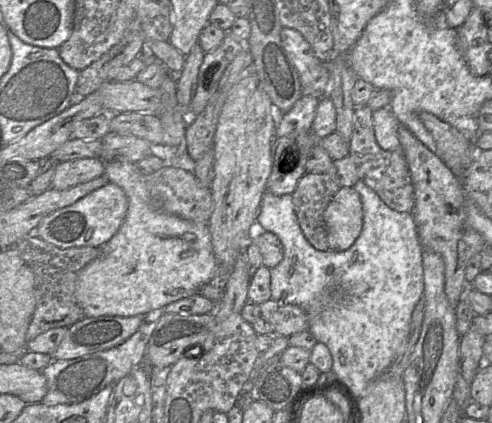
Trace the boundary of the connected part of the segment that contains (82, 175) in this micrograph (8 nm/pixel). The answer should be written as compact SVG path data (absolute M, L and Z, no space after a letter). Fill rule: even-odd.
M99 157L68 160L58 163L51 187L64 190L105 174L106 163Z

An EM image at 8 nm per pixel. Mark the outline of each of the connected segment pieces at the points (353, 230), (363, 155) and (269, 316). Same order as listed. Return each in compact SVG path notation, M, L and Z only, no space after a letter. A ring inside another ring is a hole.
M341 187L329 202L324 221L329 250L347 250L358 238L363 226L363 206L354 187Z
M366 105L355 108L348 156L353 159L356 165L359 180L375 191L388 207L398 212L412 212L414 189L402 147L400 146L395 151L386 151L377 144L372 113Z
M269 299L259 306L261 316L273 325L274 335L290 337L309 328L307 314L295 304L280 303Z

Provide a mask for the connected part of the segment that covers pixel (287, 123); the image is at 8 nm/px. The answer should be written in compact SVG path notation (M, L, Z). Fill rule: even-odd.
M303 95L292 109L282 116L275 130L275 138L279 139L294 132L312 130L312 123L319 100L315 96Z

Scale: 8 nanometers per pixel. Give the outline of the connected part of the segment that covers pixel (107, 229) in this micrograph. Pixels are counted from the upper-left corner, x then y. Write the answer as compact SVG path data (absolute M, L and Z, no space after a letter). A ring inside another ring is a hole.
M108 182L72 205L43 218L34 234L60 248L102 247L120 229L128 210L128 197L115 183Z

